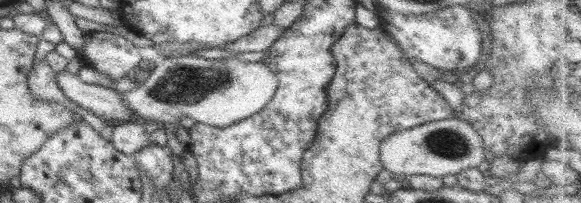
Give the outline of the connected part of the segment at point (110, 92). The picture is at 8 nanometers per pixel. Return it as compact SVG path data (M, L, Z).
M59 72L55 74L55 83L63 97L78 107L87 111L101 121L108 124L121 124L131 121L139 121L133 115L131 109L127 109L117 91L112 87L101 87L99 85L87 85L80 81L77 74Z

